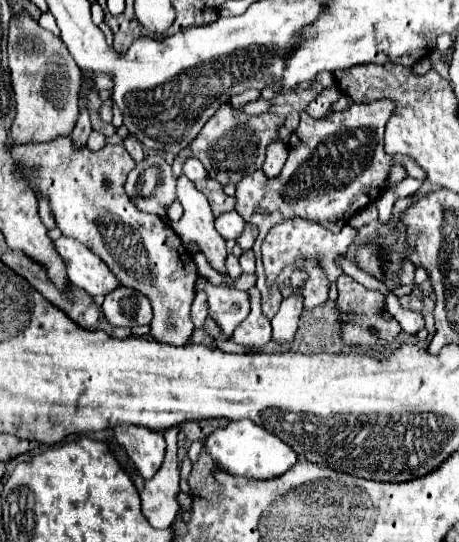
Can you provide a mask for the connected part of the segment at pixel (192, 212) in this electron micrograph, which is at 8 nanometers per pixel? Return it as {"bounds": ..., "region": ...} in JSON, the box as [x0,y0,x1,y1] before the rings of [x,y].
{"bounds":[172,173,228,273],"region":[[[184,173],[178,177],[178,201],[184,207],[184,215],[178,223],[172,223],[172,229],[184,243],[196,243],[214,269],[226,273],[224,259],[228,253],[224,239],[214,229],[214,215],[208,199]]]}

